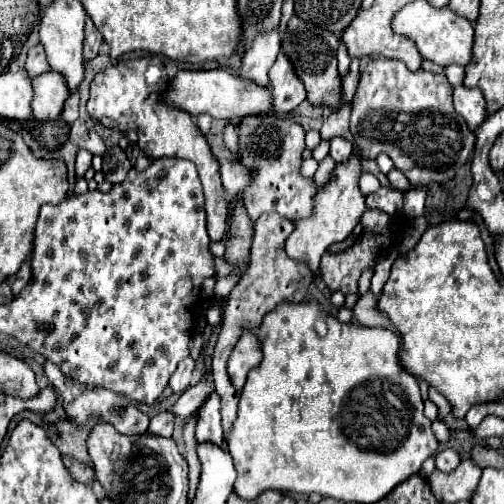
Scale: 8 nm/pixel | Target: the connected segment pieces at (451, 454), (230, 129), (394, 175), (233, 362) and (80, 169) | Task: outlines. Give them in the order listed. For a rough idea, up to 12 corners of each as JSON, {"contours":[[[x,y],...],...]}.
{"contours":[[[447,447],[435,455],[439,471],[451,473],[459,467],[457,451]],[[228,124],[223,130],[227,148],[239,154],[235,127]],[[391,169],[387,175],[391,187],[399,189],[401,193],[411,189],[401,171]],[[243,331],[227,361],[231,383],[243,389],[261,361],[261,341]],[[79,151],[75,165],[77,177],[91,167],[91,153]]]}

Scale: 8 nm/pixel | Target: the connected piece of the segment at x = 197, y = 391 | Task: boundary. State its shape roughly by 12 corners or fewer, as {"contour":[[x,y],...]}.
{"contour":[[207,373],[189,387],[171,407],[173,415],[193,415],[213,391],[213,375]]}

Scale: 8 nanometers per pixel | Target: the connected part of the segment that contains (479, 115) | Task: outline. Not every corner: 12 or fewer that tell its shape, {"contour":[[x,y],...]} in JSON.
{"contour":[[453,87],[455,113],[475,131],[487,117],[479,89]]}

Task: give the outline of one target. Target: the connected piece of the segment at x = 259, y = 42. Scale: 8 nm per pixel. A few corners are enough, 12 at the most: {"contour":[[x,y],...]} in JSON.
{"contour":[[279,29],[259,31],[243,55],[241,77],[259,85],[281,51]]}

